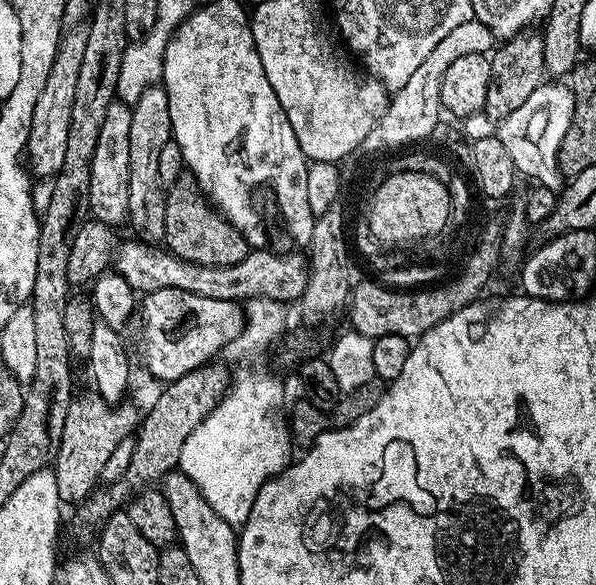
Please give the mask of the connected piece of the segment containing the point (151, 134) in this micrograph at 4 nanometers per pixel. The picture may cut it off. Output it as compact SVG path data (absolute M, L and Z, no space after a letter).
M163 84L151 85L137 101L131 102L132 118L130 119L130 199L128 200L127 224L132 224L132 229L137 238L149 243L160 243L164 240L166 227L166 186L158 175L158 158L162 147L172 140L172 124L170 123L170 99L166 95Z

